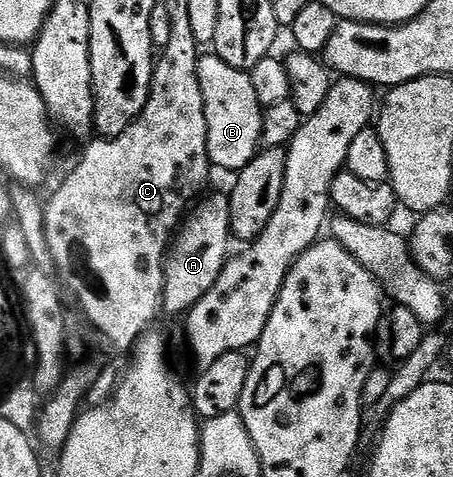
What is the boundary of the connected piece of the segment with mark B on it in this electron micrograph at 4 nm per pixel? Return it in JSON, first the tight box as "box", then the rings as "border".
{"box":[197,55,263,169],"border":[[[214,55],[200,56],[197,79],[201,83],[201,99],[207,124],[207,159],[219,169],[244,169],[255,158],[263,138],[263,110],[257,91],[253,91],[250,72],[229,67]]]}

